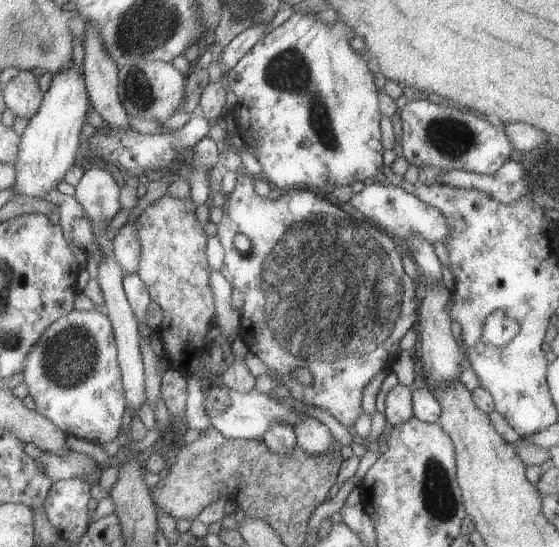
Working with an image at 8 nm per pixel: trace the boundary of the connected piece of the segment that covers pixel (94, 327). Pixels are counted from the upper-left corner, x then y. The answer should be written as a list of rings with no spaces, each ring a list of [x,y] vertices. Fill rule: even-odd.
[[[75,308],[56,319],[36,341],[34,350],[25,358],[24,384],[36,404],[36,411],[50,419],[66,435],[72,434],[101,444],[117,439],[126,412],[123,377],[117,357],[117,342],[108,315],[98,309],[80,311]]]

